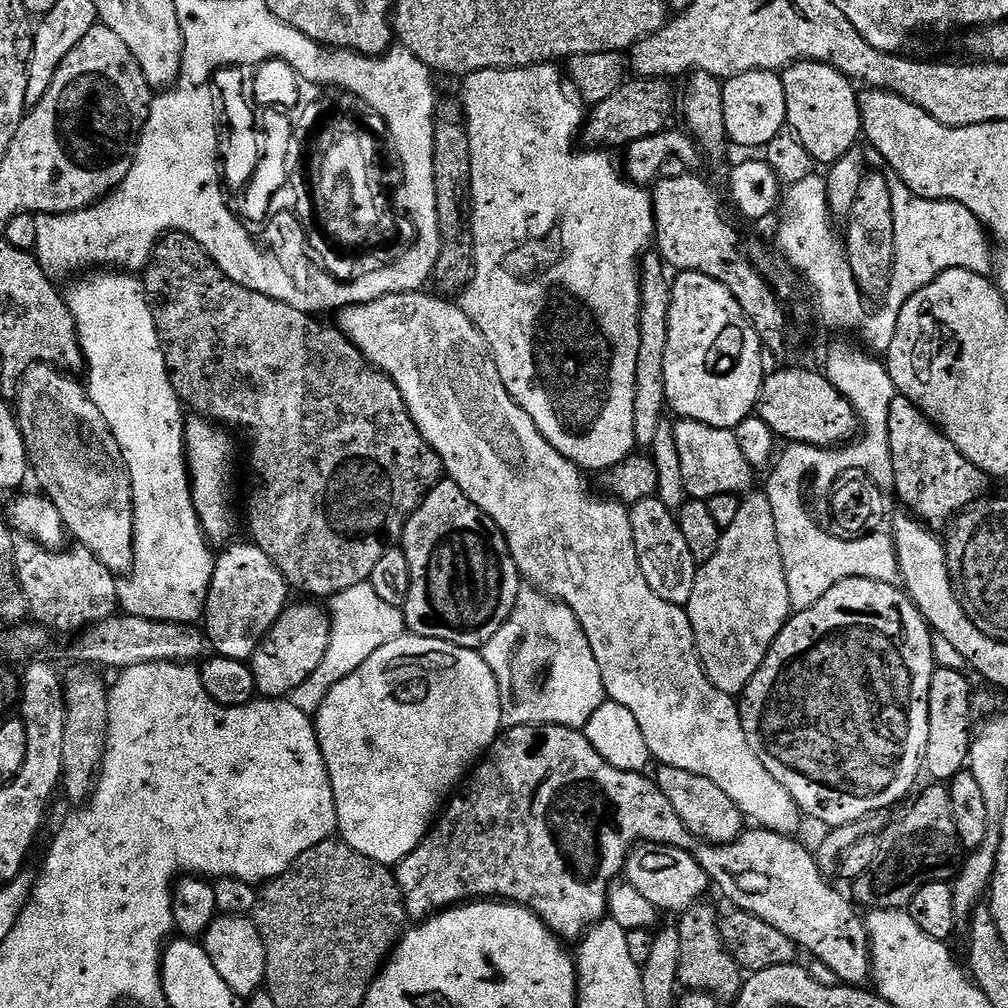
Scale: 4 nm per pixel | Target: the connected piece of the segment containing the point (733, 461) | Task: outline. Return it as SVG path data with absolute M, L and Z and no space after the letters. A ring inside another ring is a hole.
M680 418L675 421L673 432L679 461L682 462L682 482L691 499L708 501L712 496L720 496L723 492L743 493L743 488L754 476L754 470L746 462L733 429L715 428L697 420Z

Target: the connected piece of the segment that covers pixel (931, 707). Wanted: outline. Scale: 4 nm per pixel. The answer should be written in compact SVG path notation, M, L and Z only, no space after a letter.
M937 667L930 678L930 698L928 699L928 717L930 718L930 734L924 751L924 768L932 775L931 779L936 782L952 780L958 773L965 771L968 764L968 749L972 746L974 724L972 728L972 697L974 688L968 685L968 680L961 670Z

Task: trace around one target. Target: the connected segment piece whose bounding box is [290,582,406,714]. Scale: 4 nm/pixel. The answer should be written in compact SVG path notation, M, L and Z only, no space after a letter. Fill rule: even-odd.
M371 582L342 590L331 597L329 604L332 605L327 605L326 611L332 622L332 629L330 646L326 646L326 658L322 658L318 670L314 670L314 674L310 674L310 678L306 678L306 682L302 682L302 686L298 686L298 690L294 690L290 697L298 710L309 714L319 710L329 690L342 682L342 678L354 674L354 670L358 670L358 666L362 666L362 662L366 662L366 658L370 658L374 650L382 650L386 642L394 642L394 638L405 635L406 632L403 611L389 606L380 597L378 590L374 590Z

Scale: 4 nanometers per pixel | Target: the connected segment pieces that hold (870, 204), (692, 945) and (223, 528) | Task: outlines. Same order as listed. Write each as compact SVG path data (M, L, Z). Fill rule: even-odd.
M873 170L865 173L844 228L842 243L848 253L850 270L861 292L868 298L883 297L888 290L896 257L892 188L889 179L884 175Z
M697 902L693 908L688 908L679 913L678 923L675 925L680 935L680 965L678 974L680 975L680 984L689 992L709 992L718 1002L731 1002L738 998L746 979L735 958L728 953L727 946L724 945L724 939L720 933L721 917L716 916L716 912L705 902Z
M203 418L189 419L184 425L184 442L194 510L200 519L200 525L204 527L205 536L213 545L220 543L223 545L231 541L232 531L236 528L236 520L232 517L232 504L228 501L228 495L232 492L231 486L228 485L228 475L232 472L232 440L227 434L229 435L223 427Z

